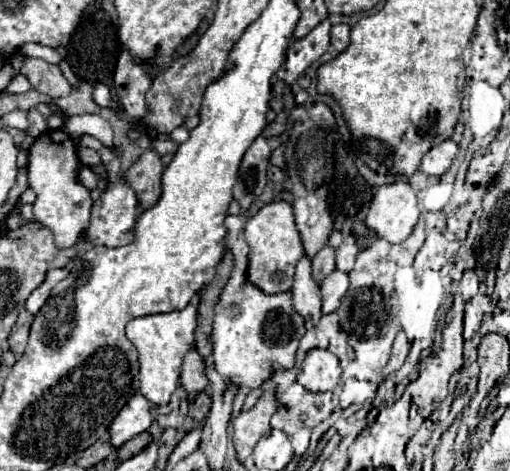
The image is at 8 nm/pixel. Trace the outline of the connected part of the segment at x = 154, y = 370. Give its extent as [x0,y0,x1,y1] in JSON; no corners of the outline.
[127,303,197,405]

